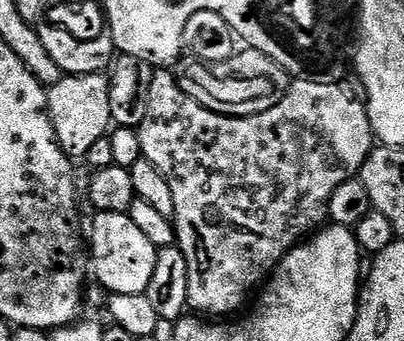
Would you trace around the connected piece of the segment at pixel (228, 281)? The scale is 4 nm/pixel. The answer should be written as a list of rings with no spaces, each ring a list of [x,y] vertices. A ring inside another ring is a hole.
[[[159,67],[152,72],[149,79],[149,99],[145,110],[145,119],[141,119],[137,130],[141,139],[142,160],[153,163],[153,167],[157,167],[157,171],[161,171],[161,175],[165,175],[165,180],[169,182],[169,191],[173,191],[175,239],[178,249],[185,255],[185,263],[189,263],[188,306],[196,314],[223,319],[226,318],[223,317],[226,313],[237,312],[246,303],[247,296],[255,288],[258,290],[270,278],[288,251],[312,236],[328,220],[329,199],[333,199],[333,191],[337,191],[337,187],[341,187],[341,183],[358,178],[359,172],[363,170],[365,159],[369,159],[371,150],[376,148],[377,138],[367,113],[366,102],[353,97],[341,86],[329,83],[330,81],[325,79],[318,81],[292,80],[284,97],[275,106],[269,107],[268,110],[261,111],[259,114],[232,117],[206,109],[197,99],[191,98],[182,90],[179,85],[179,77],[175,73],[174,75],[171,73],[174,72],[170,68]]]

